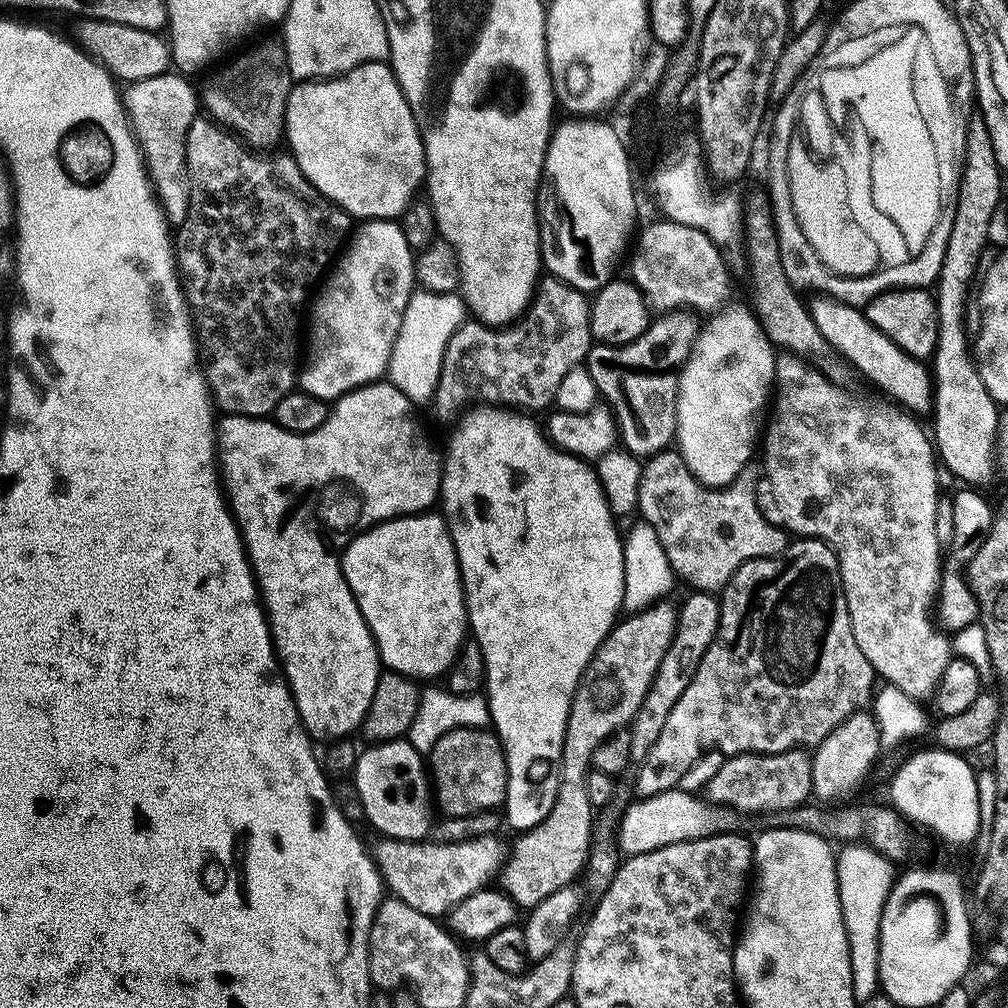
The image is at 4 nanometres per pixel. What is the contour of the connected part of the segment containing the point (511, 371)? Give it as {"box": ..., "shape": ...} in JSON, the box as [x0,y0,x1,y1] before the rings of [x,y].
{"box":[434,278,594,426],"shape":[[[555,278],[541,279],[536,295],[532,301],[531,308],[520,317],[514,324],[507,325],[502,328],[491,328],[488,324],[479,322],[466,322],[456,331],[454,338],[450,340],[450,346],[446,352],[444,366],[442,368],[442,378],[438,382],[438,390],[436,391],[436,399],[434,401],[434,409],[436,408],[436,416],[442,423],[452,426],[457,423],[458,417],[469,411],[473,406],[499,406],[502,408],[511,408],[519,410],[525,414],[537,414],[536,412],[547,413],[549,409],[556,403],[556,395],[558,389],[562,386],[562,381],[566,379],[566,374],[570,374],[570,370],[581,367],[587,361],[588,356],[592,352],[594,341],[592,339],[592,305],[589,297],[585,293],[578,291],[574,286],[570,286],[566,282]]]}

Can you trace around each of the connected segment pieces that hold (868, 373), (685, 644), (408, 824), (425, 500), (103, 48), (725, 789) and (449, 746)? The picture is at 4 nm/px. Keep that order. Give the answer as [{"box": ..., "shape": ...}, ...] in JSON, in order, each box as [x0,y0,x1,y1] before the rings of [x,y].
[{"box":[810,296,934,418],"shape":[[[820,296],[811,301],[810,311],[822,338],[826,338],[829,349],[839,354],[853,369],[856,368],[876,388],[889,392],[891,399],[899,407],[924,418],[933,411],[934,381],[929,365],[922,360],[915,360],[910,354],[898,350],[882,330],[878,330],[868,321],[867,315],[859,308],[851,308],[833,300],[830,296]]]},{"box":[630,591,720,762],"shape":[[[693,591],[691,595],[684,605],[679,605],[679,620],[673,644],[662,659],[661,668],[654,678],[652,689],[646,695],[645,704],[630,725],[633,761],[642,762],[648,757],[650,750],[658,746],[658,737],[662,730],[666,730],[666,721],[670,719],[670,713],[673,712],[674,706],[678,706],[682,694],[690,690],[690,682],[694,682],[694,674],[698,674],[698,666],[702,666],[706,650],[714,646],[714,638],[720,625],[720,600],[710,592]]]},{"box":[354,741,434,843],"shape":[[[396,741],[365,749],[354,773],[355,780],[366,816],[381,837],[421,843],[431,835],[434,800],[428,768],[423,755],[409,741]]]},{"box":[218,382,444,742],"shape":[[[377,382],[375,384],[368,384],[365,388],[360,388],[356,392],[351,392],[349,396],[343,396],[341,400],[335,401],[330,418],[326,422],[326,426],[322,426],[322,430],[318,430],[314,434],[306,434],[299,436],[298,434],[290,434],[286,430],[282,430],[271,419],[257,418],[254,416],[230,416],[225,415],[218,424],[218,463],[222,469],[222,483],[228,498],[229,505],[233,516],[236,518],[236,525],[240,527],[240,537],[244,539],[244,547],[248,549],[248,558],[252,561],[252,570],[256,574],[256,587],[260,589],[260,598],[264,605],[265,613],[268,617],[268,626],[272,630],[272,643],[276,645],[276,654],[280,662],[280,667],[288,681],[288,687],[292,690],[292,697],[296,703],[296,709],[300,715],[300,723],[304,726],[304,731],[308,733],[313,741],[331,742],[333,740],[347,740],[355,737],[357,733],[363,729],[364,719],[370,710],[370,702],[374,702],[374,690],[378,690],[378,682],[382,675],[382,665],[380,662],[380,651],[376,645],[376,640],[372,637],[370,626],[366,622],[366,618],[362,614],[362,610],[358,606],[358,602],[354,598],[354,594],[350,590],[350,586],[344,577],[344,566],[341,557],[338,555],[338,550],[343,550],[356,539],[357,536],[368,532],[371,528],[376,528],[380,524],[387,524],[389,520],[399,520],[402,516],[418,516],[429,511],[428,508],[432,503],[437,503],[440,500],[440,487],[444,481],[444,466],[442,463],[441,453],[436,453],[432,449],[432,444],[428,441],[426,433],[420,429],[420,420],[416,417],[417,409],[410,402],[410,398],[406,398],[406,394],[402,394],[402,390],[398,390],[391,382]]]},{"box":[74,19,172,84],"shape":[[[81,19],[74,40],[92,59],[104,67],[117,81],[134,84],[167,75],[172,68],[171,45],[159,33],[128,26],[118,26],[101,20]]]},{"box":[706,751,813,818],"shape":[[[807,751],[783,752],[773,756],[734,756],[725,759],[723,763],[724,765],[713,774],[706,793],[707,799],[718,807],[732,808],[745,817],[760,818],[765,813],[801,808],[813,799],[812,756]]]},{"box":[430,728,508,817],"shape":[[[459,728],[446,734],[430,754],[430,780],[434,785],[435,803],[445,817],[478,815],[499,809],[508,798],[508,759],[499,736],[495,731],[482,728]]]}]

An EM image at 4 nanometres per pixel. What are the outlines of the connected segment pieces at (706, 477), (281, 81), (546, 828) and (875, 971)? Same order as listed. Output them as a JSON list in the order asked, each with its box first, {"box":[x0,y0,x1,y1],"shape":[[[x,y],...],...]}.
[{"box":[678,307,778,488],"shape":[[[734,307],[724,308],[707,321],[709,324],[704,333],[703,328],[699,333],[700,341],[687,357],[680,376],[678,451],[692,473],[708,488],[726,488],[745,475],[744,467],[751,462],[755,452],[757,455],[765,419],[764,407],[767,404],[769,407],[776,382],[778,352],[765,334],[759,315],[751,307]]]},{"box":[202,40,294,150],"shape":[[[276,40],[250,49],[225,72],[218,73],[204,92],[202,88],[203,111],[253,150],[263,149],[264,136],[283,137],[288,123],[288,99],[294,87],[294,74],[288,65],[287,47]]]},{"box":[498,786,594,909],"shape":[[[562,786],[558,790],[554,810],[544,823],[515,837],[516,845],[513,848],[511,845],[510,855],[498,876],[498,884],[515,902],[517,909],[537,908],[550,898],[550,894],[573,887],[577,883],[576,878],[585,873],[594,843],[592,815],[594,809],[587,786]]]},{"box":[837,843,896,1003],"shape":[[[865,843],[845,845],[837,855],[839,896],[843,921],[846,922],[847,940],[850,942],[851,974],[857,1003],[864,1003],[879,993],[880,942],[882,914],[896,881],[895,865]]]}]

